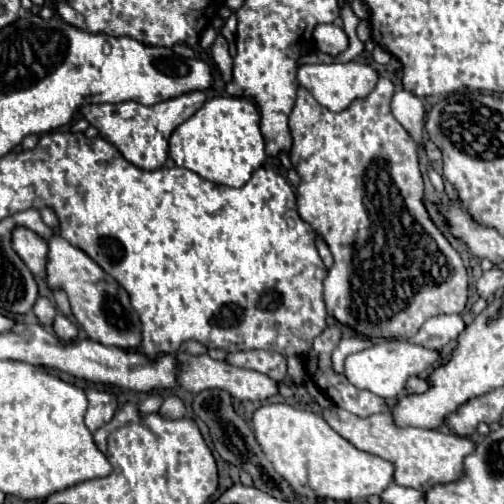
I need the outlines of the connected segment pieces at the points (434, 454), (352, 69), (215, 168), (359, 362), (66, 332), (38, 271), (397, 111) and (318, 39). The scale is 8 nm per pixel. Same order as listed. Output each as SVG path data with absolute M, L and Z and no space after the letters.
M338 406L324 408L322 418L336 430L342 438L346 438L358 450L380 456L396 466L394 482L400 486L416 488L420 492L428 492L434 484L444 484L458 480L462 476L464 458L474 452L474 442L470 438L454 436L446 430L428 430L428 428L400 428L394 424L392 412L374 414L368 418L358 418L352 412L346 412Z
M356 60L346 64L304 64L298 68L298 84L306 88L318 100L318 104L326 106L332 112L342 112L352 104L352 100L368 96L376 86L376 80L378 74L374 72L374 68Z
M230 95L210 98L192 118L172 132L168 154L176 166L188 168L214 184L244 186L252 172L266 160L266 144L260 132L256 104L248 98Z
M378 340L374 346L350 354L344 364L344 374L356 388L370 390L382 398L396 398L398 394L404 392L404 384L408 376L428 370L438 360L440 360L438 350L422 348L418 344L410 344L408 340Z
M58 314L54 320L54 332L62 342L72 342L78 336L78 328L72 320L68 320L64 314Z
M14 228L12 248L14 252L18 252L22 262L30 268L30 272L36 278L44 278L44 266L48 254L48 246L44 238L40 238L36 232L30 232L30 228Z
M396 92L392 98L392 114L406 128L406 132L414 138L414 142L422 148L424 140L424 106L410 92Z
M318 24L318 28L314 28L314 42L316 48L326 54L340 54L348 48L346 32L336 24Z

